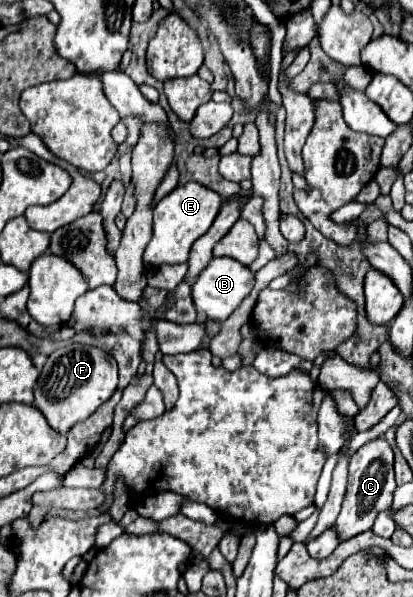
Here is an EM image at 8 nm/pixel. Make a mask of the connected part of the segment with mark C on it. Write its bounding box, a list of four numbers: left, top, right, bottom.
[335,438,395,542]

